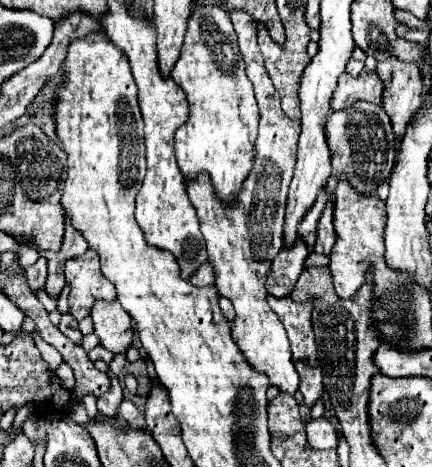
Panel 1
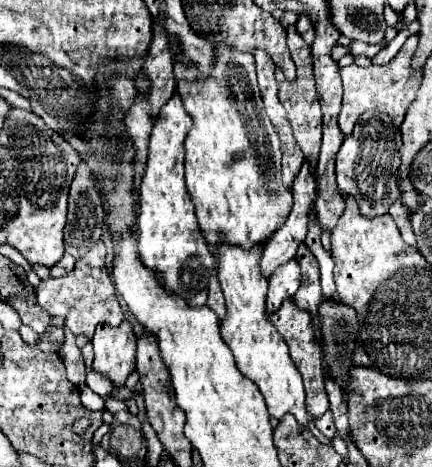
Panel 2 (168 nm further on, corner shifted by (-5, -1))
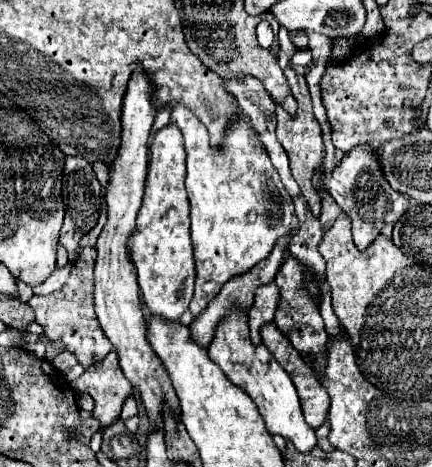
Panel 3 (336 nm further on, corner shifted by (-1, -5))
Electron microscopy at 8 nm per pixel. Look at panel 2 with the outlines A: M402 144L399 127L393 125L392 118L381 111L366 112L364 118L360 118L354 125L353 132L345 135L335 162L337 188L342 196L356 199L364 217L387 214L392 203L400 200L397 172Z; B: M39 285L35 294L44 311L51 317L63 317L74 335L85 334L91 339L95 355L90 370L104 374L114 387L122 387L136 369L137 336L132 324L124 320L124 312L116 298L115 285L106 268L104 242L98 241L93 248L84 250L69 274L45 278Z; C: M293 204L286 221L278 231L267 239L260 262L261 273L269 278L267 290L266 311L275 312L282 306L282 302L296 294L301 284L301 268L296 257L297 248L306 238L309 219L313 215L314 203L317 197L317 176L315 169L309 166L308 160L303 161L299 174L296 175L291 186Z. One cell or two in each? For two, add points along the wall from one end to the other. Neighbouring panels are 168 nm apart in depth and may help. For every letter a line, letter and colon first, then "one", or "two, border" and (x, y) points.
A: one
B: two, border (123, 320), (117, 325), (100, 324), (93, 331), (91, 339)
C: two, border (294, 258), (280, 265), (269, 277)

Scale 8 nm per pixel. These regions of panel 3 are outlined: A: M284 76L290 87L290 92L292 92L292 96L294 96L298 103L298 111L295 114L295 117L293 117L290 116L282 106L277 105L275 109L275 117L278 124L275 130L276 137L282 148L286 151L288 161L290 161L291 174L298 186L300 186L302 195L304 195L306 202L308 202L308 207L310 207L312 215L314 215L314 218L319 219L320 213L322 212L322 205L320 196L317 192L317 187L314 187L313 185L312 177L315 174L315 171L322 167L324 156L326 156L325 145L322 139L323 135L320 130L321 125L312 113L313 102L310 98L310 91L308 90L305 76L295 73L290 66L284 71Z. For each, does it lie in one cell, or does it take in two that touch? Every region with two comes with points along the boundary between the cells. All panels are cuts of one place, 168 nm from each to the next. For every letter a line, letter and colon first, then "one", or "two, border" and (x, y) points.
A: one

